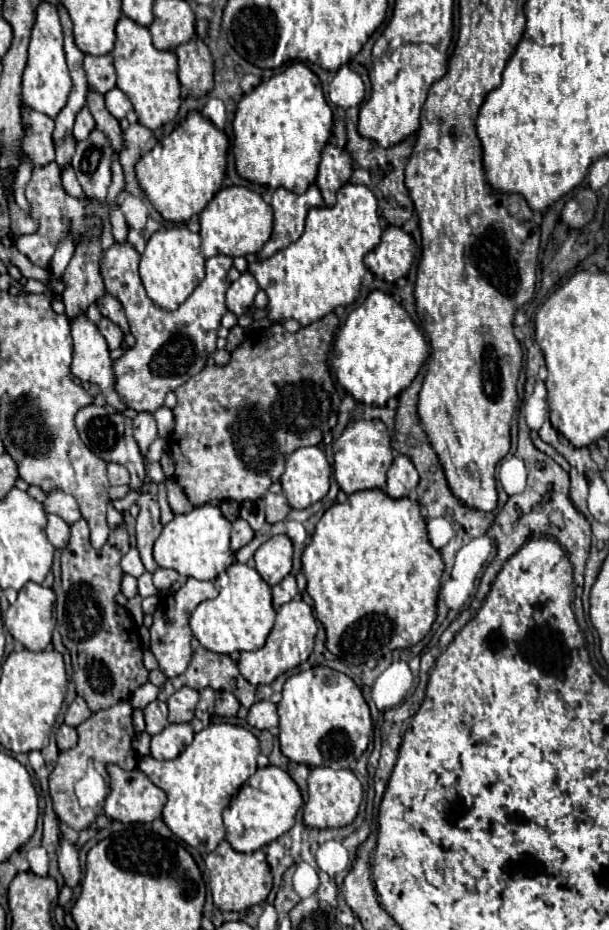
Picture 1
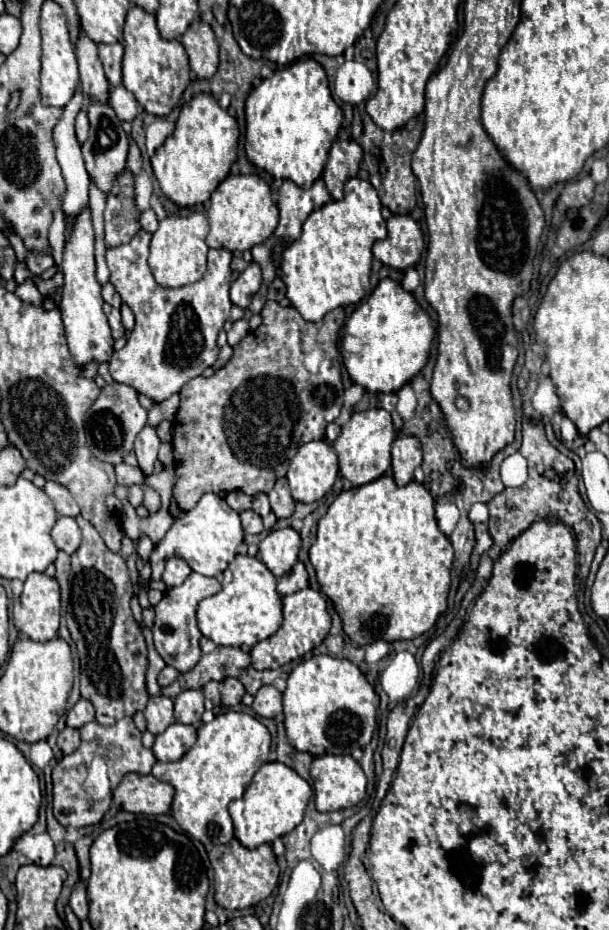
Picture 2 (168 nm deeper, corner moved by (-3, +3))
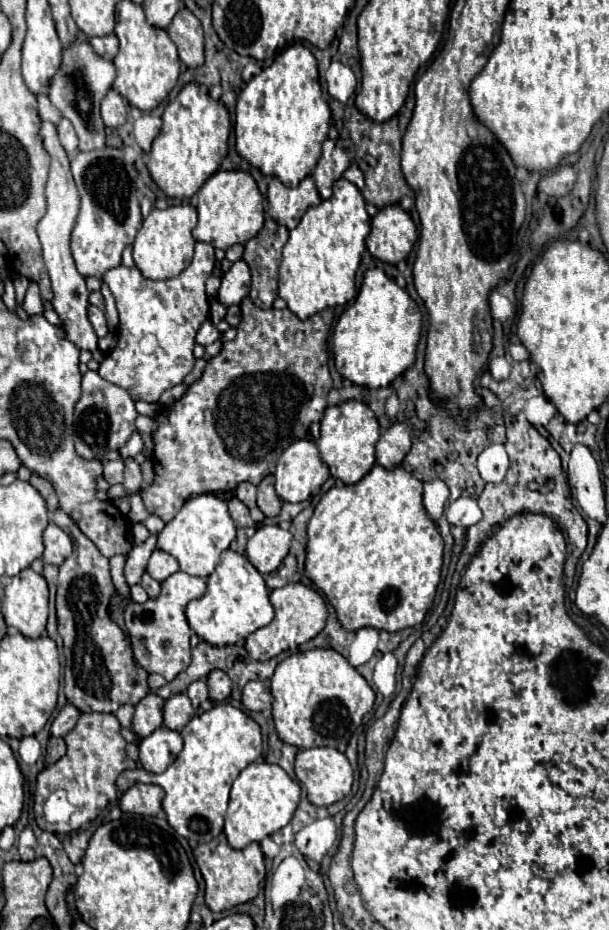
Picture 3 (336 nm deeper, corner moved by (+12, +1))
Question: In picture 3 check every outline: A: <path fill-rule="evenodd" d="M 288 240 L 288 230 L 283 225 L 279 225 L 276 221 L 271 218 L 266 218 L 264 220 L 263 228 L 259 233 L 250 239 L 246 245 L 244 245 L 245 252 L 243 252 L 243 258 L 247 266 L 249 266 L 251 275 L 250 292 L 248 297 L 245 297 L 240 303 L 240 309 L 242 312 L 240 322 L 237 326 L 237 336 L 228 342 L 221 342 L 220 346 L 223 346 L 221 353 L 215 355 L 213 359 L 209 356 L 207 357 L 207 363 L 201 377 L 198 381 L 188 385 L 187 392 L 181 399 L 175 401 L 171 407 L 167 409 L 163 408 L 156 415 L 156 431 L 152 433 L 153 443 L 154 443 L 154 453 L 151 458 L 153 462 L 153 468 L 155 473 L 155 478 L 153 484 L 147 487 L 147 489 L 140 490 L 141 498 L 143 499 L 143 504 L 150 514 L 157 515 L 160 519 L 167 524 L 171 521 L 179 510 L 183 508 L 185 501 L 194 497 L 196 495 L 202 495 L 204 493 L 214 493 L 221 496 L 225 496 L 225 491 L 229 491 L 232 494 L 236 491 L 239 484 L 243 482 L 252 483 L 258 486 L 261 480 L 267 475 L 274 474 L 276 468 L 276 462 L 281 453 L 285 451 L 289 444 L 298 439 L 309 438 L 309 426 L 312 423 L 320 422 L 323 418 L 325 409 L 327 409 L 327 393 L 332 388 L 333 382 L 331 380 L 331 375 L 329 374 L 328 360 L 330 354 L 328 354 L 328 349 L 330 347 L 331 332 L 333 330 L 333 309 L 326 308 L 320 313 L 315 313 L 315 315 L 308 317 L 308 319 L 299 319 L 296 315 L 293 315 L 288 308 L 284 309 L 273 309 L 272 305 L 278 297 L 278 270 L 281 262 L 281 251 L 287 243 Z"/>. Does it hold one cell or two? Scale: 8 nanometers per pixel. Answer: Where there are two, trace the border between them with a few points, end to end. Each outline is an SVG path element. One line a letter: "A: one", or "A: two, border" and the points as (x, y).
A: two, border (247, 297), (256, 306), (271, 308)

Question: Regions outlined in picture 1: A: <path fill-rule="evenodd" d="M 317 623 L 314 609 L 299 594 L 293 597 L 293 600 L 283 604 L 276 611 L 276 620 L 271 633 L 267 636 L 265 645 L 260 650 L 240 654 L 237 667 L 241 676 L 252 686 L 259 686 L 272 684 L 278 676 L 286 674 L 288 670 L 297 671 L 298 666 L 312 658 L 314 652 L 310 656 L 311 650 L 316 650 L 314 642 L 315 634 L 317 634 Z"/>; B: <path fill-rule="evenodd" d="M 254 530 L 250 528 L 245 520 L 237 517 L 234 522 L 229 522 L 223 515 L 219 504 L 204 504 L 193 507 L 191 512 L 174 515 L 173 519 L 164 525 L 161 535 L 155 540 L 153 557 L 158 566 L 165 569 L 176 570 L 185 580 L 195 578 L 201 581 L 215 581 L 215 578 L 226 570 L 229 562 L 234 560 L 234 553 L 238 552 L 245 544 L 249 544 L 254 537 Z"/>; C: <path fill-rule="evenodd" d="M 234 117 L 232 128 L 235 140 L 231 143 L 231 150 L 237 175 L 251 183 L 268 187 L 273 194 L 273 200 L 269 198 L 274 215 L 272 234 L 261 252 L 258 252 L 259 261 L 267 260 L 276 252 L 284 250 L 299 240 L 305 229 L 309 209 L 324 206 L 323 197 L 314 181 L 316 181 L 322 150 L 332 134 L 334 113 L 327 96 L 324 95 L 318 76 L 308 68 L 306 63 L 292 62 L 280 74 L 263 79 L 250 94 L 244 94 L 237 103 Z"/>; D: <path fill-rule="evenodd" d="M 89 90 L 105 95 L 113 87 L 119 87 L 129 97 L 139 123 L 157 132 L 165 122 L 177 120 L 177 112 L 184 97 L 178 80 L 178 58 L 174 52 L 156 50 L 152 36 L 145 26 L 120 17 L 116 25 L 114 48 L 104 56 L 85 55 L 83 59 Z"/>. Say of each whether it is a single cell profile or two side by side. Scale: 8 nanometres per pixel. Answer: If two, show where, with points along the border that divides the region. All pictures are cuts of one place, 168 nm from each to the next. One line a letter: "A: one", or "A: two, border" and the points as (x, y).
A: one
B: two, border (232, 523), (229, 546), (233, 553)
C: two, border (313, 184), (300, 193), (293, 192), (282, 186), (276, 187), (272, 191)
D: two, border (110, 52), (115, 70), (116, 86)

